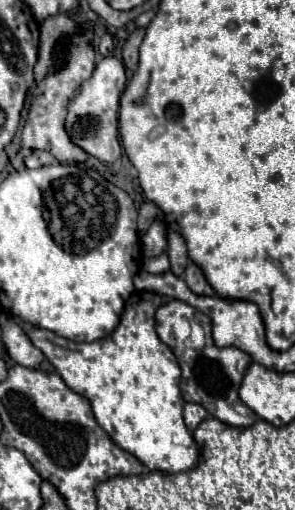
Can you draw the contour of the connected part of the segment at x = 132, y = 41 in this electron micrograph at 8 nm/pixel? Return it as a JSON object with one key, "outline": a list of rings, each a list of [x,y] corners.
{"outline":[[[135,29],[135,31],[127,37],[127,41],[125,41],[125,45],[123,45],[123,63],[125,63],[125,67],[131,69],[131,71],[137,69],[139,45],[141,45],[143,37],[145,37],[145,29]]]}

